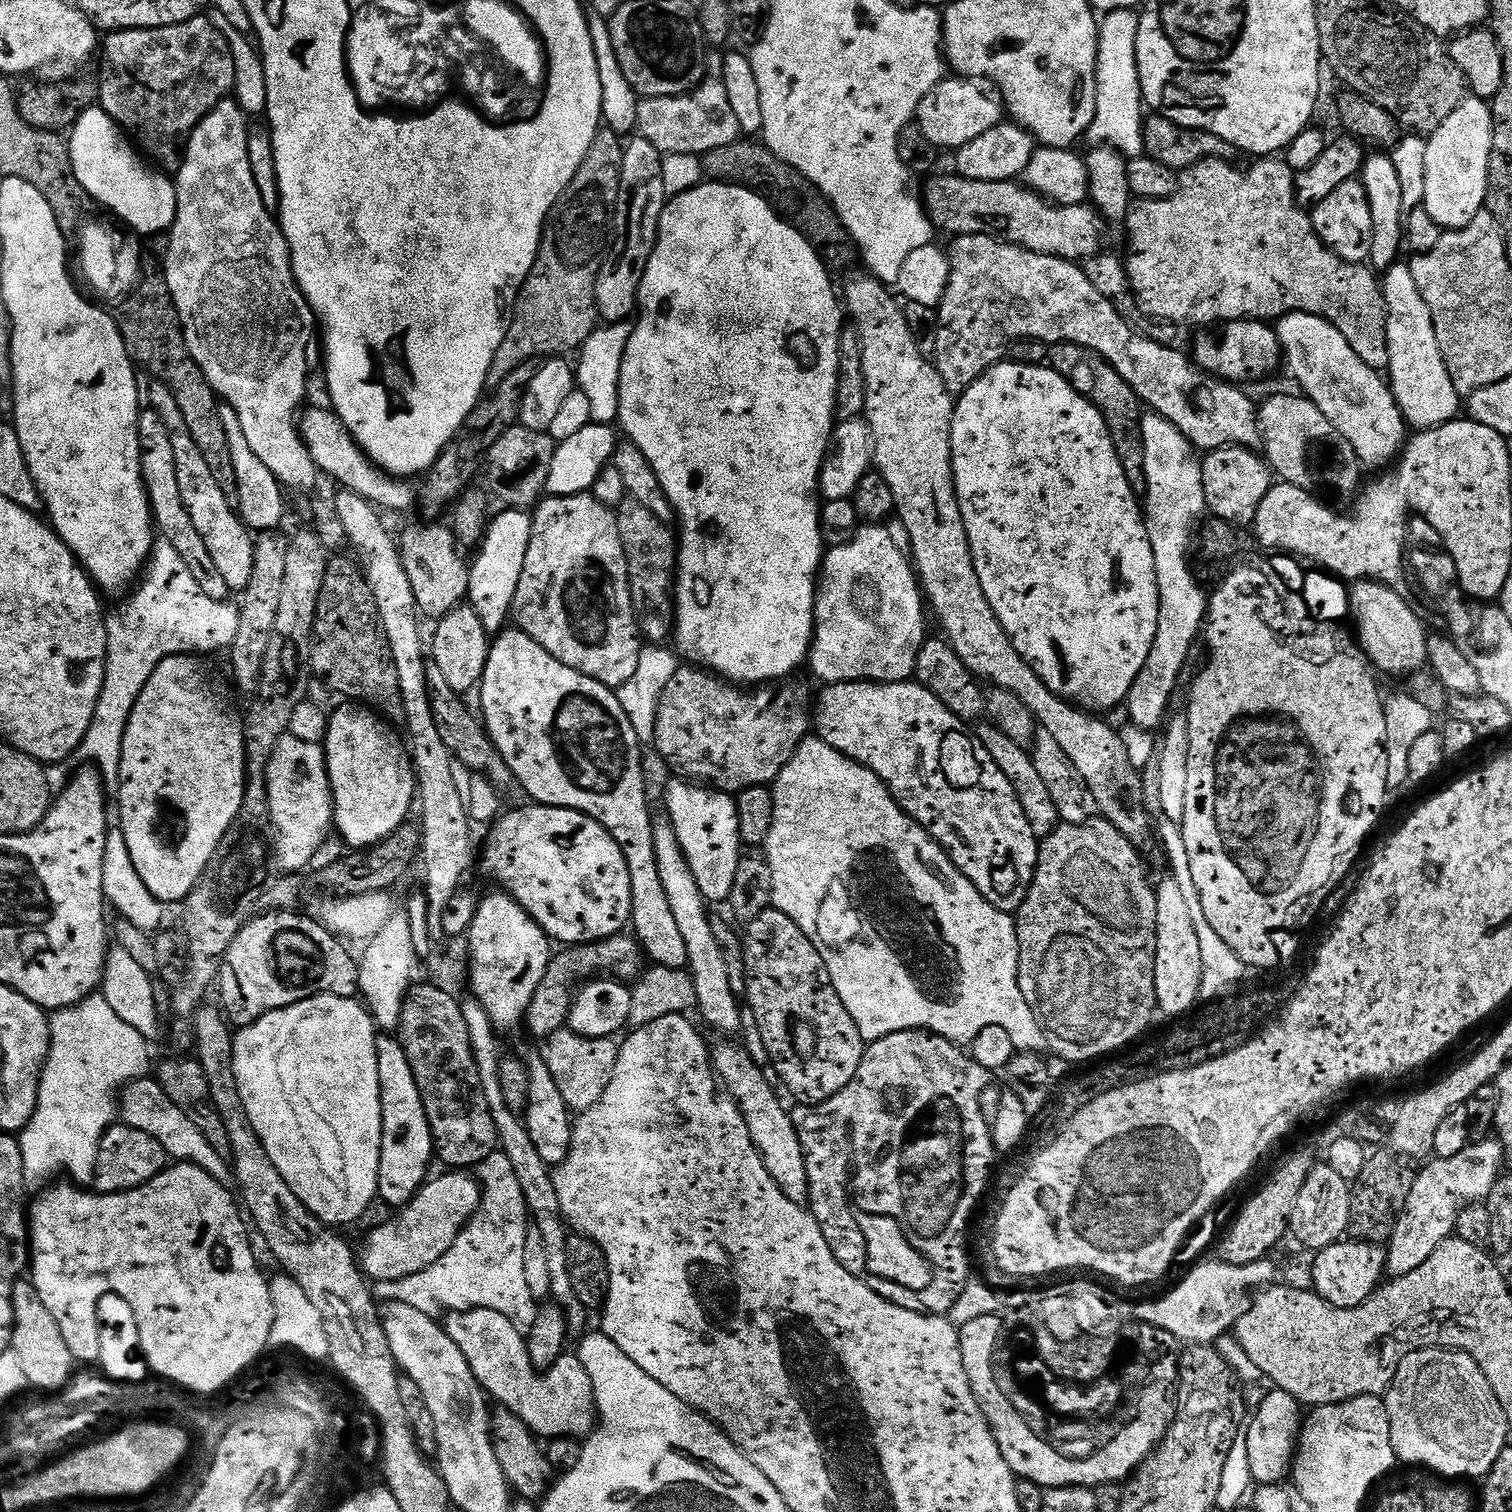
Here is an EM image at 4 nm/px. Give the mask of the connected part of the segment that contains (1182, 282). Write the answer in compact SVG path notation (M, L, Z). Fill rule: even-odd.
M1260 158L1253 164L1256 165L1243 172L1242 169L1235 168L1235 163L1232 160L1203 160L1192 168L1183 169L1176 186L1176 192L1170 198L1140 200L1129 207L1126 217L1126 225L1128 224L1128 256L1126 255L1126 263L1136 303L1139 304L1145 316L1150 316L1154 320L1169 320L1181 326L1187 326L1187 324L1216 324L1219 320L1224 320L1223 322L1234 320L1268 322L1273 318L1284 316L1288 312L1314 314L1333 323L1346 337L1346 340L1350 342L1350 346L1354 348L1358 357L1362 358L1363 362L1366 362L1368 366L1377 370L1387 369L1390 362L1390 350L1386 338L1388 311L1384 301L1384 289L1378 276L1375 276L1377 273L1367 263L1351 264L1340 258L1338 254L1334 254L1334 250L1326 247L1312 225L1311 215L1305 211L1297 197L1296 173L1288 165L1287 159Z

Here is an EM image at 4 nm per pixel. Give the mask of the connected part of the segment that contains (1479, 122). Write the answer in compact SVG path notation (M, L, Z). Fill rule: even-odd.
M1465 98L1438 126L1436 132L1427 137L1428 149L1424 152L1424 200L1422 206L1438 226L1445 230L1464 228L1485 207L1488 198L1488 167L1492 161L1492 139L1494 126L1492 125L1492 109L1489 101Z

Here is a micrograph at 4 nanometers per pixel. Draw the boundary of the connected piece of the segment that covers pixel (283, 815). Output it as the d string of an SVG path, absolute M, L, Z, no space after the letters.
M283 736L270 758L268 801L275 835L280 835L280 864L288 874L303 873L334 824L334 793L328 783L328 758L320 744Z

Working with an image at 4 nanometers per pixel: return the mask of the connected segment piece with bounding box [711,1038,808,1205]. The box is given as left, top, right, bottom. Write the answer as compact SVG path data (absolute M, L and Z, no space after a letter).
M724 1038L720 1045L711 1049L712 1071L727 1095L740 1107L746 1126L750 1130L750 1138L754 1138L754 1146L764 1158L764 1165L778 1182L778 1186L795 1204L808 1204L808 1175L806 1174L806 1158L802 1150L802 1142L797 1121L788 1117L782 1101L776 1097L772 1084L768 1081L769 1073L756 1065L756 1060L740 1044L731 1044L731 1039Z

